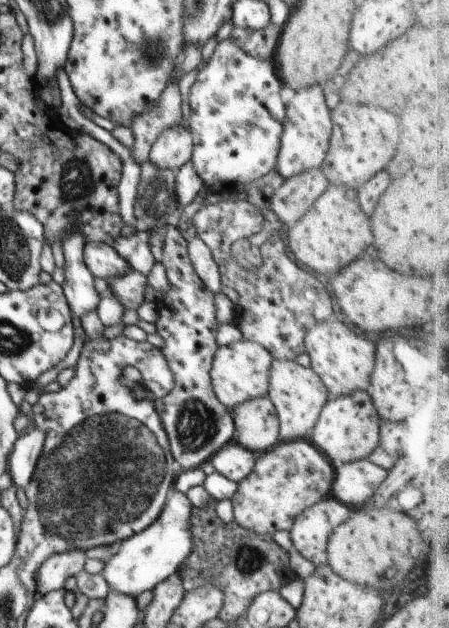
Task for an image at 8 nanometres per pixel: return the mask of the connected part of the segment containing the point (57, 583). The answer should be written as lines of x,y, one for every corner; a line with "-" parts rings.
69,548
51,555
41,563
36,582
36,598
46,593
61,590
65,581
77,575
86,563
86,553
82,549

